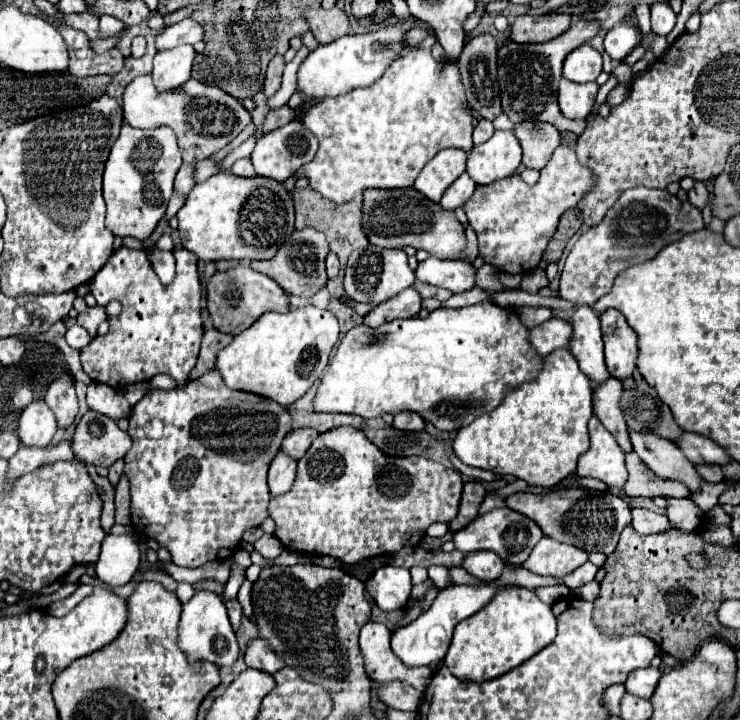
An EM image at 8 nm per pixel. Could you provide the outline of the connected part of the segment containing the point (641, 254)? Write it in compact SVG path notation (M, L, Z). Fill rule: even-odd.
M627 189L609 209L605 219L583 233L571 247L561 273L559 295L575 305L593 305L599 297L611 291L613 279L625 267L653 259L653 255L657 255L665 245L703 227L701 211L689 201L679 201L665 189Z

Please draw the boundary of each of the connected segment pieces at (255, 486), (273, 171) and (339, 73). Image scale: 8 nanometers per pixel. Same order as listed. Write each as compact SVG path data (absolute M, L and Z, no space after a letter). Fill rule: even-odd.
M213 367L211 371L207 371L203 377L189 381L185 387L181 387L181 391L177 389L169 389L169 391L151 391L147 393L131 411L129 415L129 435L133 439L133 447L129 449L129 453L123 457L125 459L125 475L129 477L131 483L131 525L137 533L155 539L159 545L167 547L171 553L171 559L175 565L179 567L201 567L207 561L213 559L227 559L237 551L237 545L241 541L241 535L247 529L259 527L267 517L267 505L271 499L269 487L267 487L267 469L269 463L273 461L273 457L277 455L283 437L291 431L291 415L285 407L281 407L277 401L255 395L255 393L247 393L247 391L233 391L229 387L225 387L221 373L217 371L217 367Z
M291 121L285 127L279 127L271 133L265 133L261 137L257 137L255 149L251 153L251 161L255 167L255 173L261 177L269 177L269 179L279 179L281 183L285 179L289 179L301 165L309 163L313 159L317 151L317 139L311 131L305 131L305 127L301 127L299 121Z
M403 23L389 25L381 31L361 33L361 35L345 35L335 39L333 43L319 45L309 53L309 57L301 63L297 73L297 89L311 97L339 97L357 87L373 85L385 69L401 55L405 45L405 29Z

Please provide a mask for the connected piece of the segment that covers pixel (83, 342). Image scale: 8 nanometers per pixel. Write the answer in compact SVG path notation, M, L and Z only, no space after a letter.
M79 325L69 327L65 339L67 339L67 343L69 343L73 349L83 349L83 347L89 345L89 335L87 335L87 331L85 331L83 327L79 327Z

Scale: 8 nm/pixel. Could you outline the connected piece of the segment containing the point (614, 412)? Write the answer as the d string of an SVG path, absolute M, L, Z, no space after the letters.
M613 377L599 383L593 389L593 413L615 435L615 439L621 443L623 451L629 453L631 451L631 439L629 439L629 429L625 425L621 405L619 405L621 393L623 393L623 385Z

